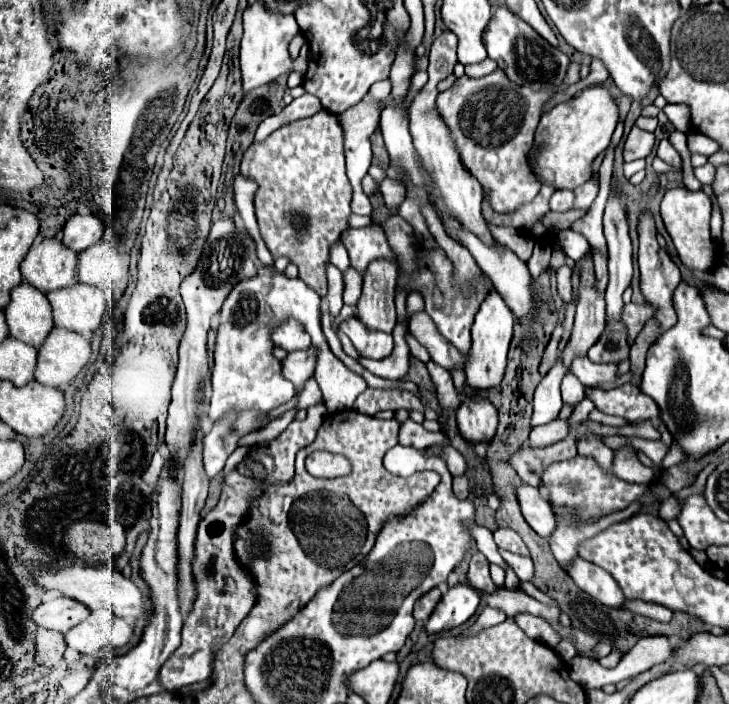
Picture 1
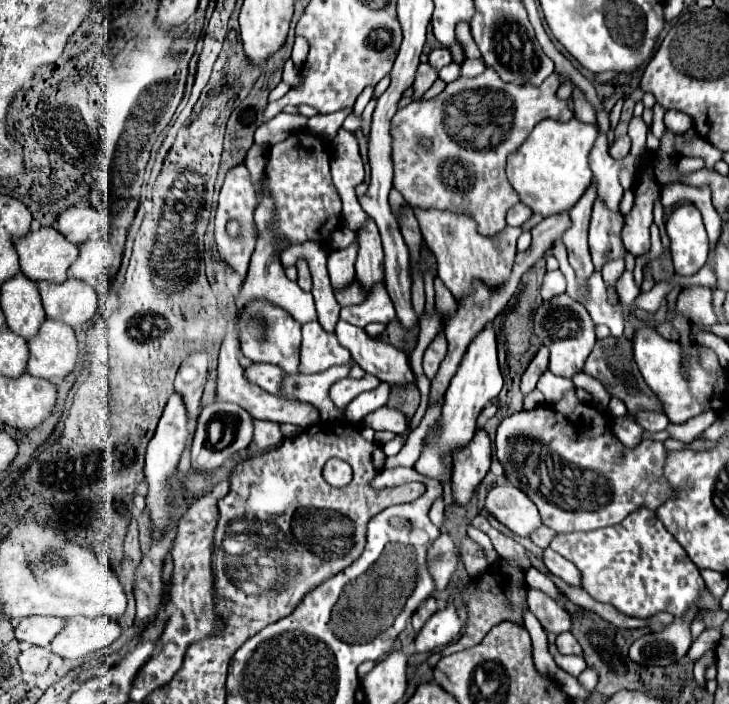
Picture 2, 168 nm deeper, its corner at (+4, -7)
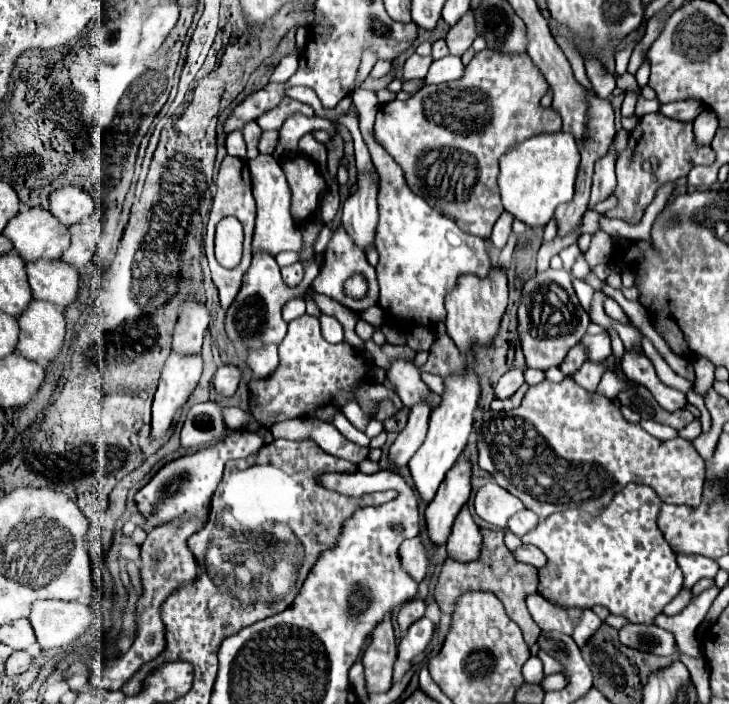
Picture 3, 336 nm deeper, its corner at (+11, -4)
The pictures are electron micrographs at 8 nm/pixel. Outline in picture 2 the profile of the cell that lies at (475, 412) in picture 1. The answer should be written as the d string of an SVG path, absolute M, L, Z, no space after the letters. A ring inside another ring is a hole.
M477 431L471 443L453 455L451 491L453 505L467 505L489 471L491 463L491 441L485 431Z

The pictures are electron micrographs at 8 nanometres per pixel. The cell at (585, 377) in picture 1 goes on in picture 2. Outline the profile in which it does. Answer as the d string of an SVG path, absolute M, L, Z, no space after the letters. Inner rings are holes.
M567 293L555 295L555 299L543 301L533 313L533 333L543 347L549 349L549 371L559 377L571 379L573 373L583 369L587 355L595 345L595 323L587 309L571 299Z

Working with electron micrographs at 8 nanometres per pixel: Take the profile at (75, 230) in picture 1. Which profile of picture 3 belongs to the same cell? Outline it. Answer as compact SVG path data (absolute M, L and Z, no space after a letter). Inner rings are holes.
M64 186L50 194L50 212L58 218L64 226L74 226L86 220L96 210L92 196L86 190Z

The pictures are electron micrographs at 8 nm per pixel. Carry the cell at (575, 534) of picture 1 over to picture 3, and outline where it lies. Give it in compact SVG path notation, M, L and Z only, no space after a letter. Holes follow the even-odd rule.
M524 510L518 512L516 516L512 516L512 520L508 522L508 528L516 534L516 536L524 536L526 532L534 530L538 526L538 516L532 510Z

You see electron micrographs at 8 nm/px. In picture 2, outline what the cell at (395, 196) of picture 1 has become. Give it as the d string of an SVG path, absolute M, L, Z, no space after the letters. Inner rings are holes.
M493 67L477 77L459 77L449 83L437 97L429 101L413 101L391 119L391 161L395 169L393 187L405 197L411 207L443 207L445 211L459 211L459 215L471 215L477 221L481 235L497 235L503 231L505 213L519 203L519 195L511 189L505 177L505 159L509 153L519 149L533 127L543 119L567 121L573 117L567 101L557 99L555 91L559 89L559 77L549 75L539 87L535 85L513 85L503 83ZM421 141L431 141L431 151L423 151Z

